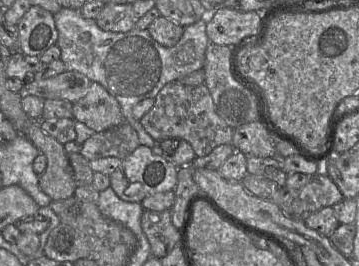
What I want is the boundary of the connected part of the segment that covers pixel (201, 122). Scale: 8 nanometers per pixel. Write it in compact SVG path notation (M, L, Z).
M180 81L166 84L154 98L153 107L139 120L144 130L155 140L177 138L188 142L197 157L203 157L214 148L223 144L232 144L234 129L228 126L217 114L213 99L205 85L188 86Z

